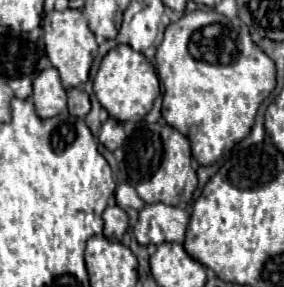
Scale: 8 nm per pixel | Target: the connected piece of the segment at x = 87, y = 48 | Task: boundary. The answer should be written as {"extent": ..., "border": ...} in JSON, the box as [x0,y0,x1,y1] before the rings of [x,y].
{"extent":[44,10,98,88],"border":[[[64,10],[64,12],[48,12],[44,16],[44,44],[46,44],[46,56],[52,62],[52,66],[60,72],[64,88],[76,88],[88,80],[90,66],[94,62],[94,56],[98,52],[98,44],[94,40],[94,34],[88,28],[86,18],[80,10]]]}

